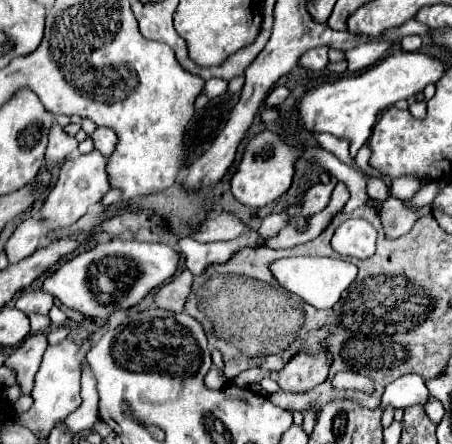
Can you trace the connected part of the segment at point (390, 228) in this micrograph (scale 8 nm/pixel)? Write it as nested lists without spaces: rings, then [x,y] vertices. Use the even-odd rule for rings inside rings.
[[[389,198],[389,200],[385,200],[385,204],[379,212],[379,218],[381,218],[381,224],[385,228],[385,236],[387,238],[399,238],[413,228],[417,218],[421,218],[423,214],[429,214],[429,212],[431,212],[429,206],[421,208],[419,212],[413,212],[413,210],[405,208],[401,204],[401,200]]]

